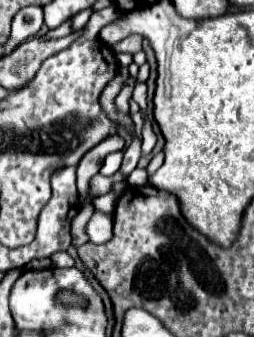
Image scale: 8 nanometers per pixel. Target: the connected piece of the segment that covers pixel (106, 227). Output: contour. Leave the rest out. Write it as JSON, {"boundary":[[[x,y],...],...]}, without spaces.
{"boundary":[[[94,211],[92,219],[86,225],[86,233],[92,243],[106,243],[112,237],[112,215]]]}

